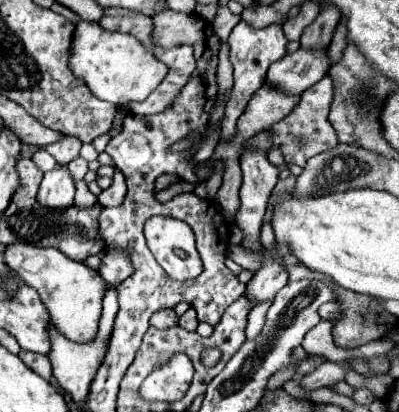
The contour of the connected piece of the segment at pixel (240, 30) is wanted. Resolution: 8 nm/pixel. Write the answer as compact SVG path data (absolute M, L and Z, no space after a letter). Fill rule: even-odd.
M240 21L232 29L232 33L230 33L230 63L234 67L234 87L232 87L232 95L226 103L224 129L222 129L220 141L228 143L236 135L236 125L238 125L240 115L246 109L246 103L250 101L252 93L258 91L265 83L268 67L271 63L282 59L286 55L286 43L288 43L288 39L284 37L280 23L272 23L264 29L254 29L246 21Z

